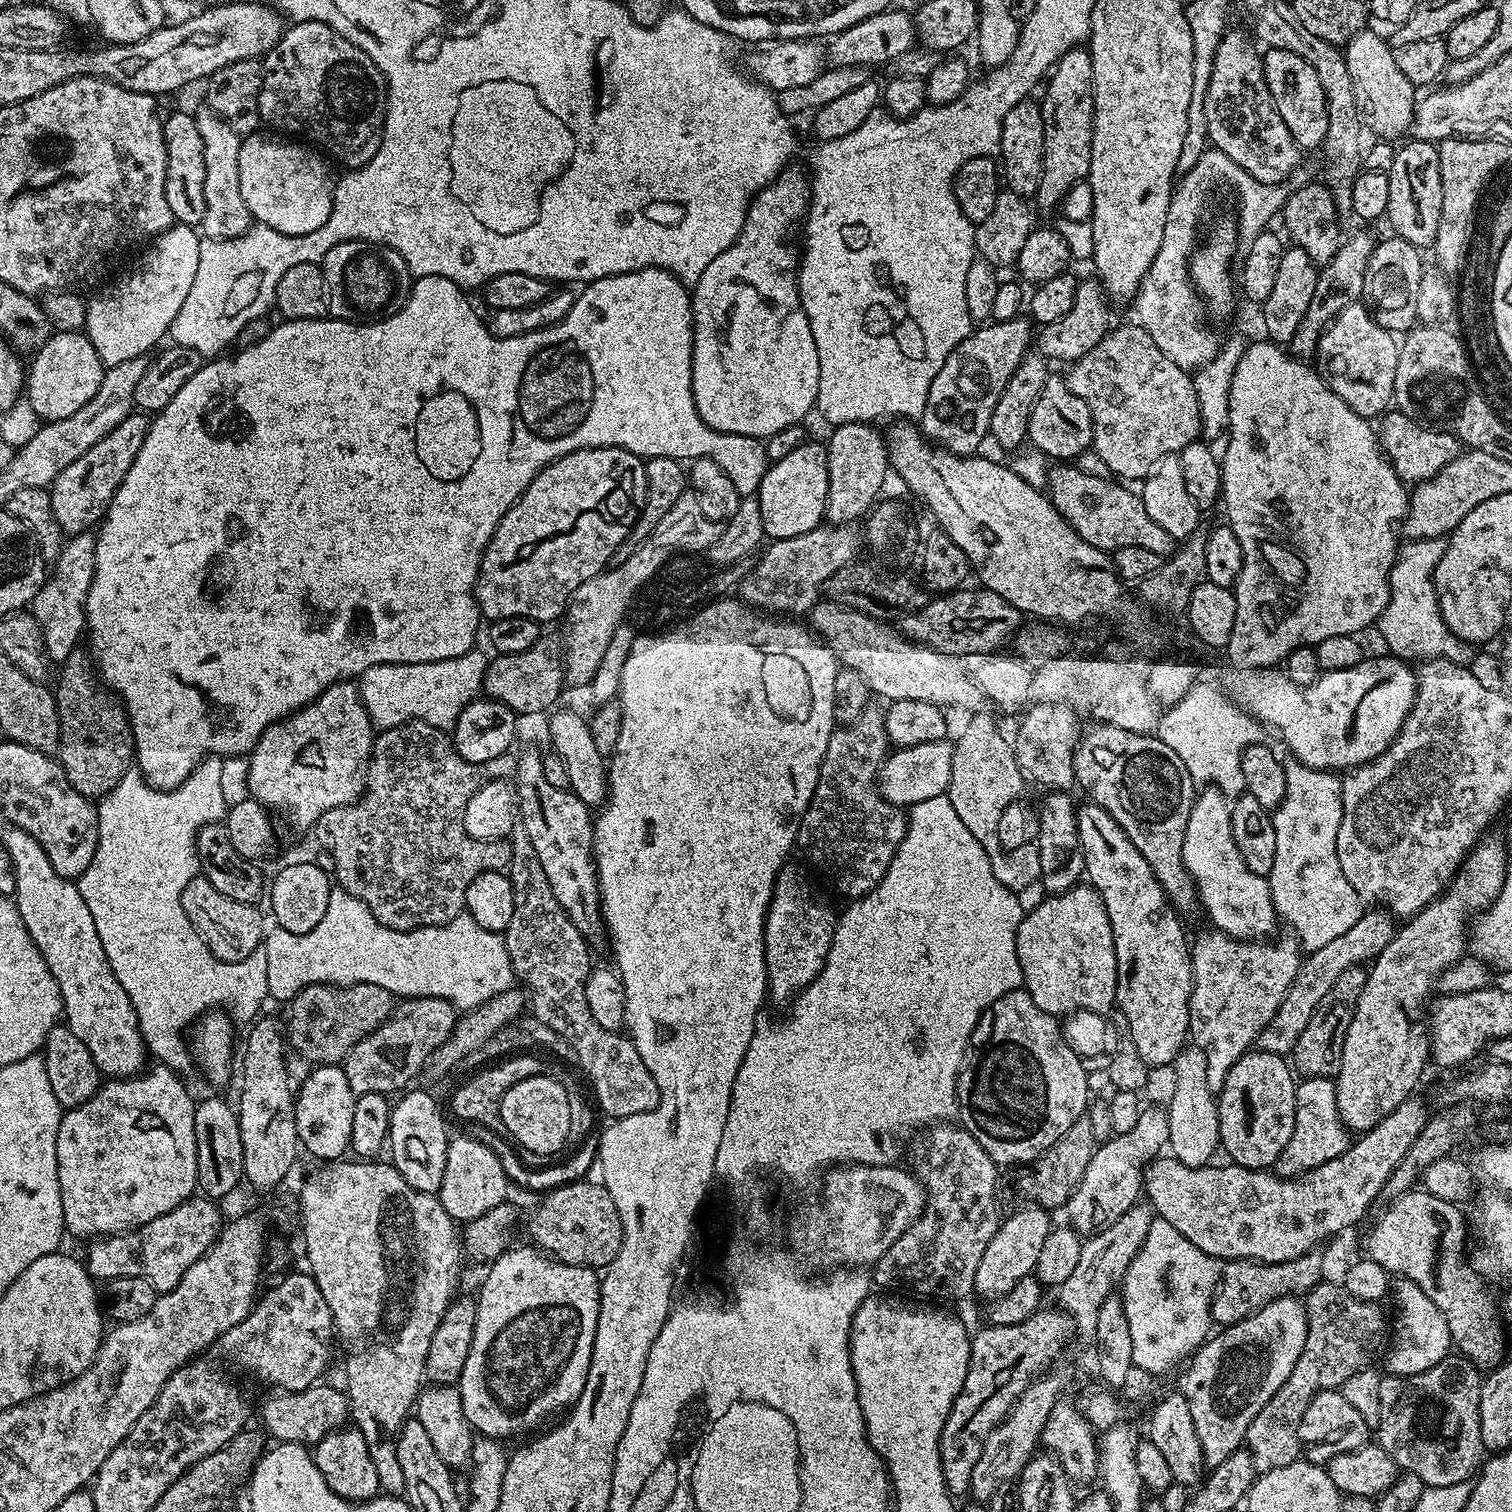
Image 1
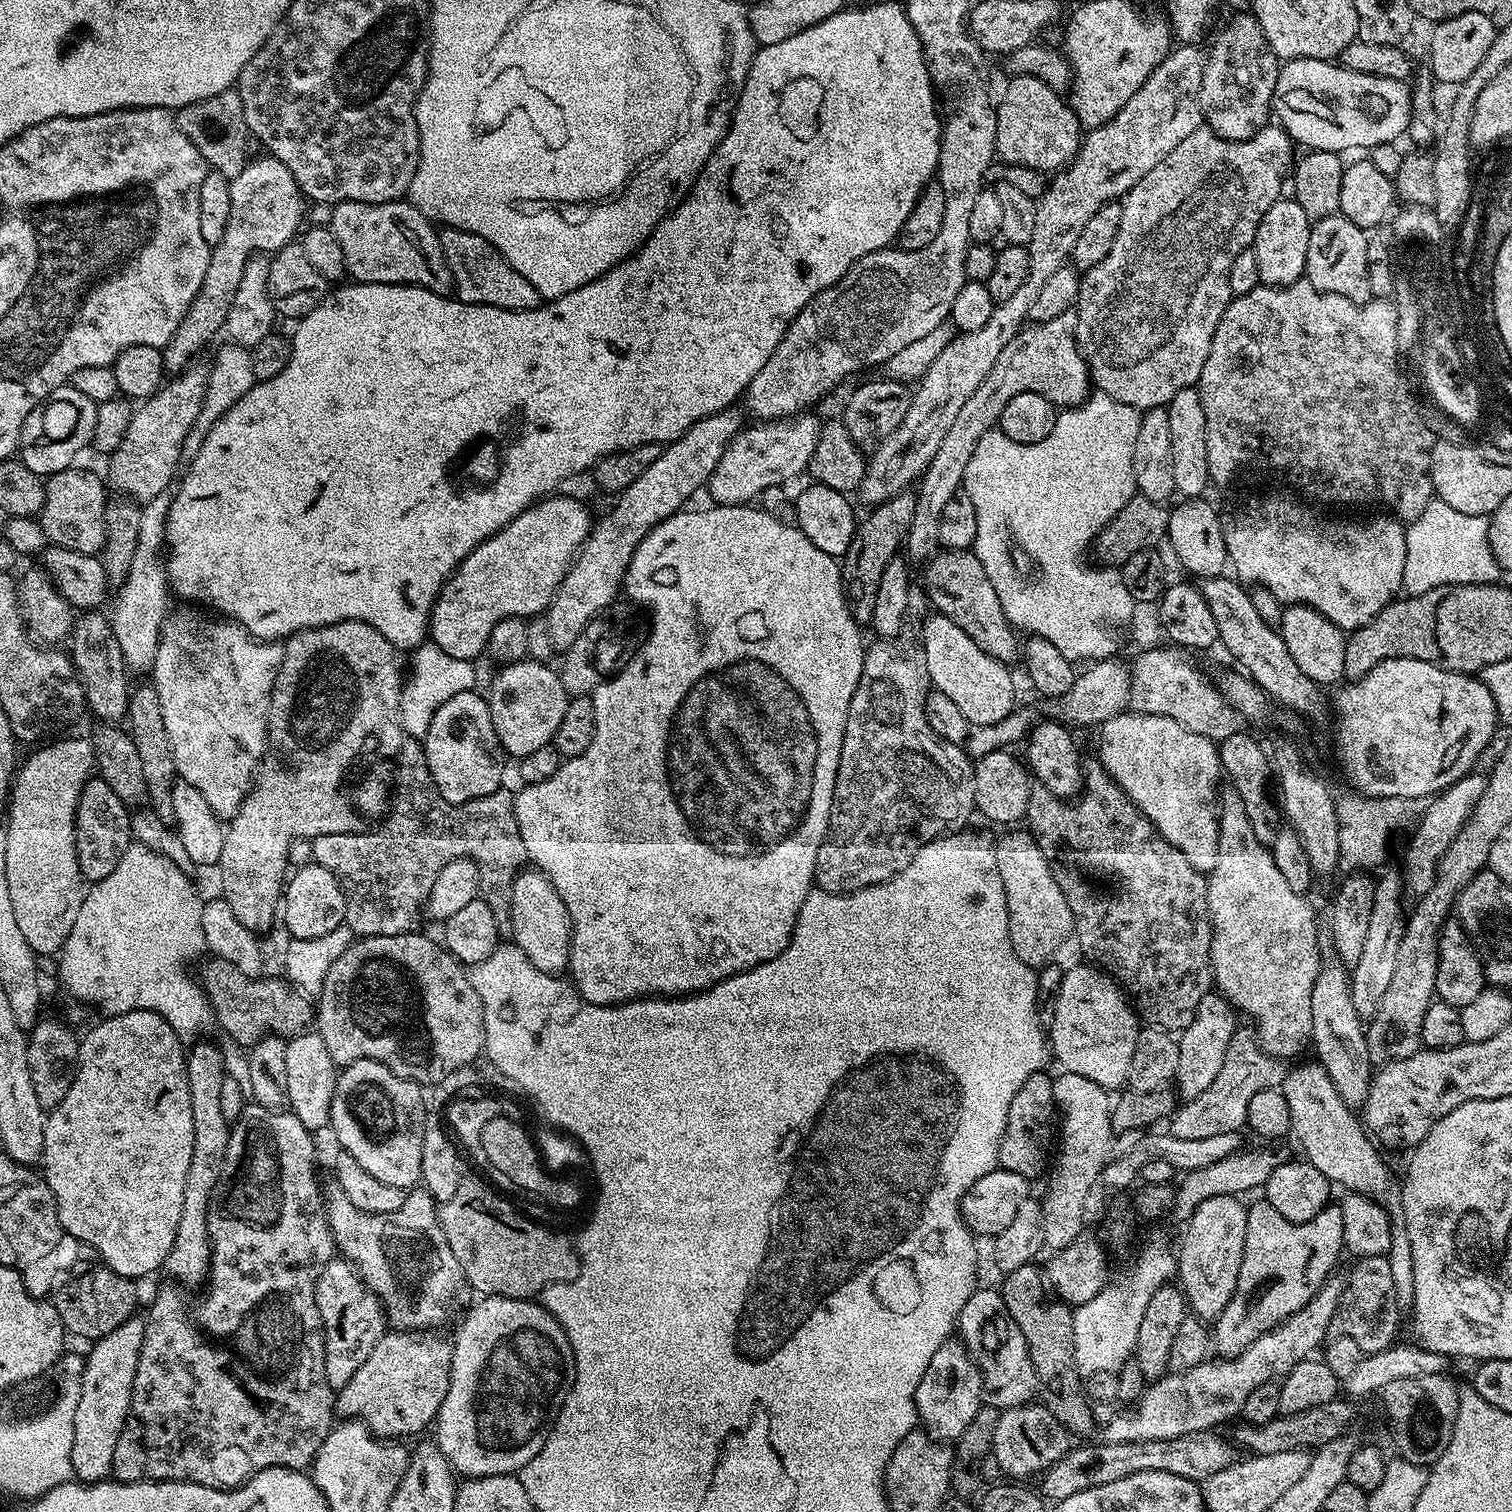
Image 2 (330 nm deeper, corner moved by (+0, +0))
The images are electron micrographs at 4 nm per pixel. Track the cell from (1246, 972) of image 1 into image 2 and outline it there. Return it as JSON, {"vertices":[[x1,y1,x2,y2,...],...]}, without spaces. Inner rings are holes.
{"vertices":[[1242,810,1236,812,1220,812,1220,838,1218,840,1218,862,1212,872,1207,873,1208,881,1208,917,1212,919,1212,945,1210,946,1210,958,1212,959,1212,978,1214,988,1219,995,1223,996,1237,1013,1246,1015,1252,1019,1251,1027,1260,1045,1261,1052,1268,1056,1285,1058,1284,1056,1296,1056,1305,1047,1309,1047,1312,1039,1312,995,1314,994,1314,982,1318,978,1320,969,1320,932,1316,928,1316,912,1304,901,1301,893,1290,890,1278,866,1274,866,1271,847,1258,842,1258,837,1250,826,1250,818]]}

